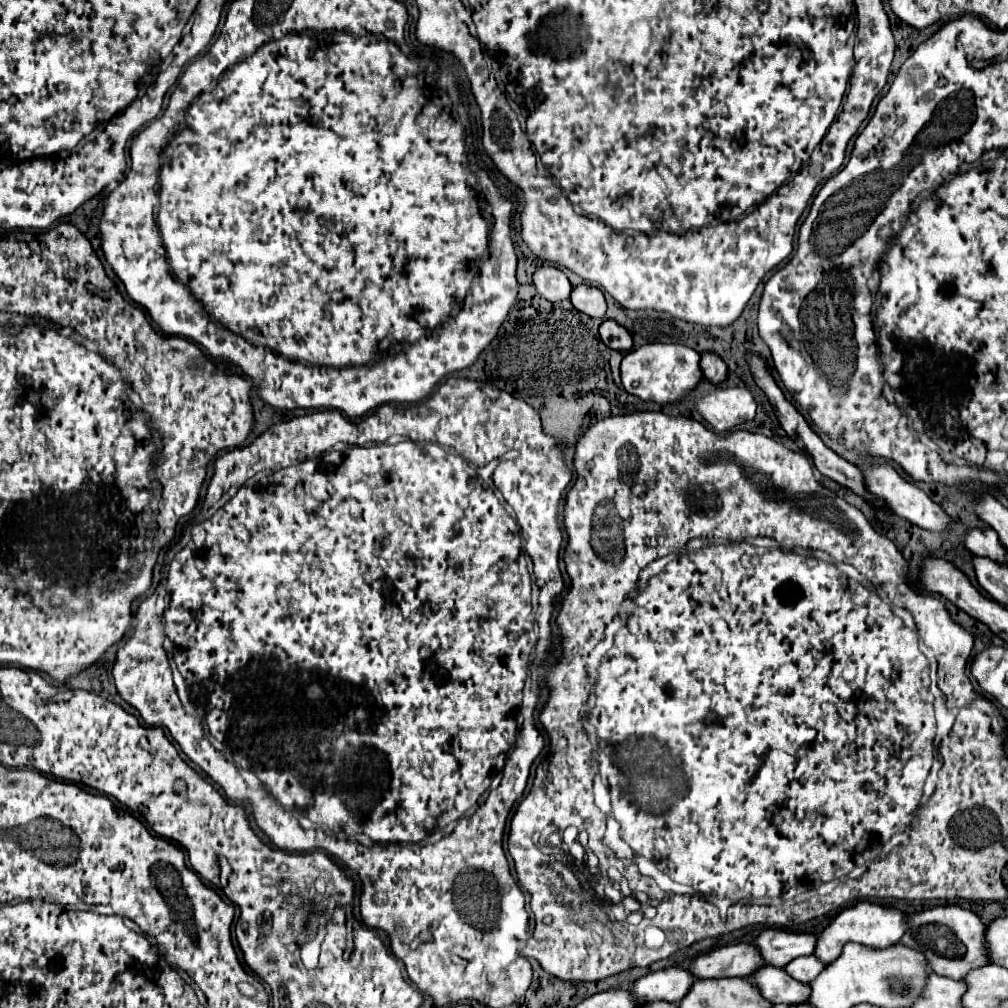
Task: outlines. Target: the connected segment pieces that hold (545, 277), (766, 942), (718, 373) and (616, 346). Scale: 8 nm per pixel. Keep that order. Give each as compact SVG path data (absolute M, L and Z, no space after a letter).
M555 266L537 268L535 274L533 274L533 284L535 284L537 292L543 298L547 298L549 302L565 300L571 294L571 284L569 284L567 276Z
M769 928L763 930L753 944L757 946L765 964L783 968L799 956L813 954L815 942L817 938L813 934L795 934L779 928Z
M703 352L699 366L701 366L705 378L709 382L713 382L713 384L719 384L719 382L723 382L727 378L725 362L717 354L713 354L713 352Z
M603 320L601 322L601 328L599 328L599 334L601 334L601 340L613 348L613 350L625 350L629 352L631 346L633 346L633 340L631 340L631 334L621 326L617 324L615 320Z

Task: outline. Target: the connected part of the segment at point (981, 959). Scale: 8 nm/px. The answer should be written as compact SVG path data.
M935 906L925 912L915 912L907 918L907 930L901 938L901 944L919 950L925 954L929 968L953 980L961 980L969 970L985 966L985 924L971 910L961 906Z

